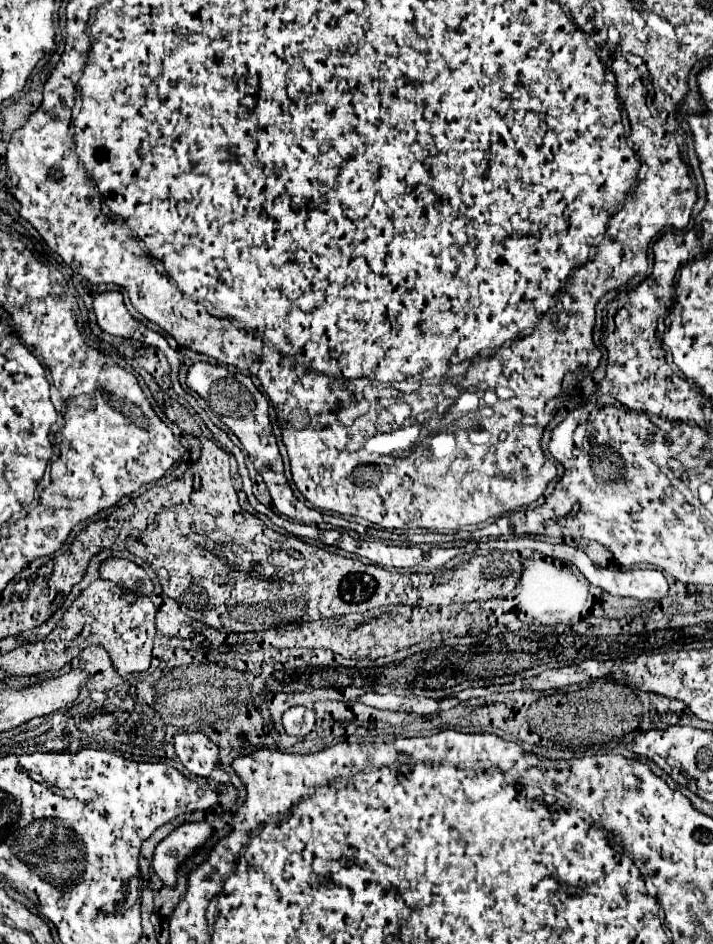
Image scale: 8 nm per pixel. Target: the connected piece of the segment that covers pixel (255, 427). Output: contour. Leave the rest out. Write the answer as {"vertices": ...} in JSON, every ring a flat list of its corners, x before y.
{"vertices":[[201,361,201,363,195,363,195,365,189,369,189,373,187,373,187,385,189,385,193,391,197,391,197,393,211,405,211,411,217,413,217,417,239,437,239,441,241,441,241,445,245,447,249,459,253,461,257,473,263,477,267,489,269,489,269,493,271,493,271,499,273,499,275,509,277,509,279,513,291,517,293,521,301,521,301,523,319,521,321,513,319,513,317,509,313,509,311,503,301,495,292,480,289,457,282,441,281,428,280,425,277,424,275,410,271,407,271,419,269,419,269,401,267,401,267,397,257,389,257,386,261,386,259,379,253,375,249,377,249,375,245,375,245,373,247,374,247,372,241,373,239,369,233,369,233,367,211,365,211,363,203,363,203,361]]}

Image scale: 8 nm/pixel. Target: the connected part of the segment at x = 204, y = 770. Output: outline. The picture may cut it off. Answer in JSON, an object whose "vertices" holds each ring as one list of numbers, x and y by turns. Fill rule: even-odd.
{"vertices":[[177,733,173,737,175,753,181,765,199,777,209,777,219,765,219,745,205,733]]}

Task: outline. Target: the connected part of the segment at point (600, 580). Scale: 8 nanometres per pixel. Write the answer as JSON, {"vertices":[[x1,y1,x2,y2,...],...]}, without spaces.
{"vertices":[[532,537,525,538,527,546,532,551,539,551,548,557,558,560,571,562,577,565,577,569,587,577,587,581,591,585,597,585,601,589,605,589,611,595,619,595,619,597,635,597,635,599,645,599,645,601,659,601,667,595,669,591,669,583,663,575,663,571,659,569,629,569,629,571,615,571,615,569,599,569,582,550,573,546,569,546,564,542,559,544,550,544,545,541,532,539]]}

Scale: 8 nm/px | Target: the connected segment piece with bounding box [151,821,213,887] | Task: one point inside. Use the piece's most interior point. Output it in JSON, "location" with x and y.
{"location":[184,842]}

